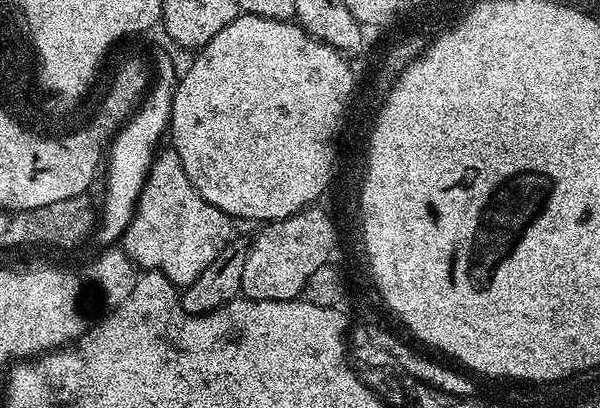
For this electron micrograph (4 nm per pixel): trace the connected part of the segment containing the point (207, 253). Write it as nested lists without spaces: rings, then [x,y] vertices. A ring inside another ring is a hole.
[[[175,149],[167,150],[161,150],[152,161],[140,199],[136,202],[136,212],[132,214],[130,225],[122,232],[122,248],[137,268],[160,271],[177,289],[185,289],[229,246],[231,239],[228,238],[232,235],[234,223],[229,215],[222,213],[222,209],[210,205],[200,196],[182,169],[182,157],[178,157]]]

